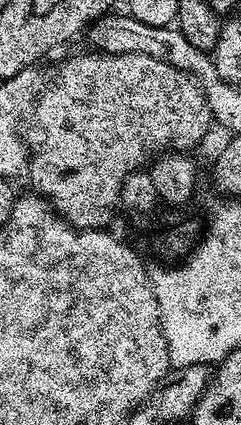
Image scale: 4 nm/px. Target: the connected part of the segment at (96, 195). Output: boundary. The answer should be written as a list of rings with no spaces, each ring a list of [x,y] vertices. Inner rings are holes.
[[[85,51],[79,57],[70,57],[54,73],[54,78],[46,85],[46,90],[39,92],[36,104],[32,109],[32,118],[38,124],[38,130],[28,137],[28,174],[30,173],[30,185],[35,194],[45,198],[50,208],[58,214],[62,220],[81,231],[84,229],[102,229],[114,217],[114,208],[119,208],[122,200],[122,188],[124,181],[133,173],[139,172],[143,167],[149,166],[159,155],[165,155],[171,151],[194,151],[201,146],[206,139],[206,133],[210,129],[212,118],[210,108],[204,99],[202,89],[194,78],[184,71],[164,63],[160,59],[152,59],[152,55],[116,55],[115,53],[100,53],[97,51]]]

